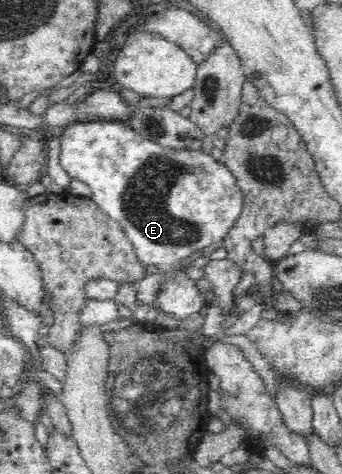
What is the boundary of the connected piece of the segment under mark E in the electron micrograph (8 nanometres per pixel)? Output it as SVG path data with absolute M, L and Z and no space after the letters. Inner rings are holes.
M110 120L74 122L68 125L60 138L60 166L71 179L88 184L90 199L110 218L119 222L123 236L130 241L135 258L144 266L156 266L163 281L159 284L153 304L159 313L172 314L178 321L201 313L210 304L211 294L198 287L197 280L186 274L182 262L194 252L220 242L244 210L244 191L238 187L234 173L224 162L206 154L204 150L191 148L169 148L154 139L140 136L123 121Z

